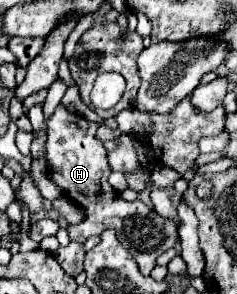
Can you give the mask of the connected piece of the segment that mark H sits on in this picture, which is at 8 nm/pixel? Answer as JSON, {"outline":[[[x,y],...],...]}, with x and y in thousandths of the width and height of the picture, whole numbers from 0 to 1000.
{"outline":[[[262,354],[241,361],[198,412],[203,599],[295,680],[338,694],[354,714],[354,748],[338,762],[287,762],[287,803],[295,816],[346,830],[371,803],[414,803],[430,782],[481,776],[506,830],[549,850],[549,864],[582,891],[591,925],[633,932],[633,918],[658,905],[667,864],[743,830],[743,762],[658,728],[591,680],[532,687],[506,660],[481,660],[481,639],[456,619],[456,599],[473,585],[456,565],[456,517],[405,469],[414,435],[414,415],[363,415],[354,395],[291,381]]]}

